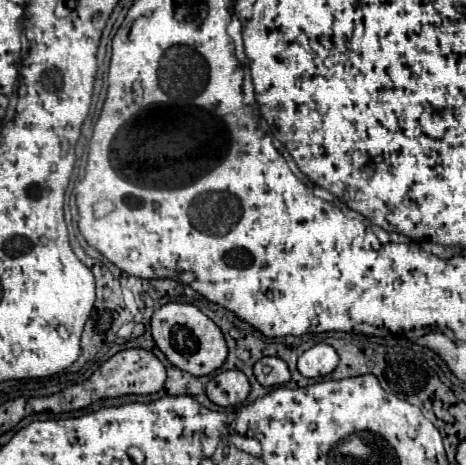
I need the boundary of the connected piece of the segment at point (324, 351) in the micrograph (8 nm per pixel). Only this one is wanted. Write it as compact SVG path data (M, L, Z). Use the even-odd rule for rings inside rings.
M316 344L298 358L298 372L306 378L322 378L338 366L338 354L328 344Z

